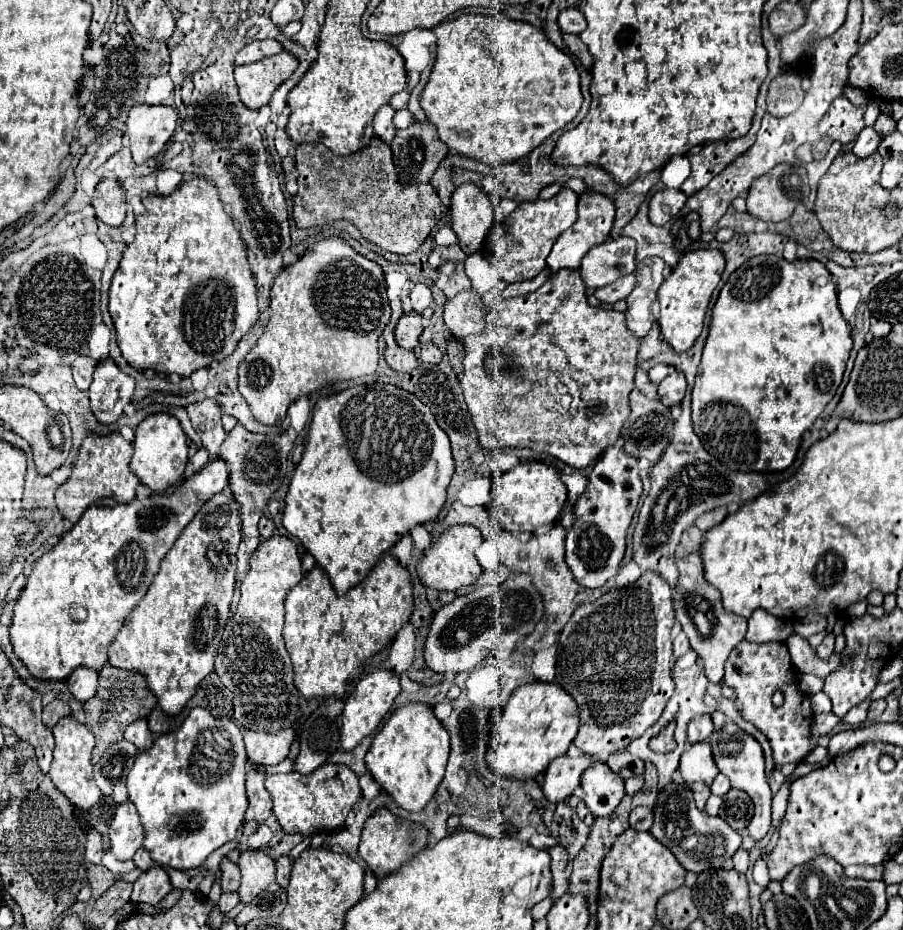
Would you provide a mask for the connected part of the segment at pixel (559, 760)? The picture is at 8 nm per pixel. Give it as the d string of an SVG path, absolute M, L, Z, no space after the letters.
M568 755L556 757L550 761L546 773L544 773L544 797L552 803L566 801L574 789L580 785L580 775L592 765L594 759L590 757L578 757L572 759Z

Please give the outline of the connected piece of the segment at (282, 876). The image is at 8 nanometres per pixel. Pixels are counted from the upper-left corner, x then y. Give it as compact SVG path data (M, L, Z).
M280 857L278 861L276 861L276 883L280 885L280 887L286 887L288 885L288 877L290 877L290 871L292 871L292 861L290 861L290 857Z

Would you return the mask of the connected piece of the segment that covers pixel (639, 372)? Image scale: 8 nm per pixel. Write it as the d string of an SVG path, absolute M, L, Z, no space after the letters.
M636 369L636 381L634 381L634 391L630 393L630 407L632 413L626 419L620 437L624 439L624 449L626 453L630 453L632 457L638 459L648 459L652 465L660 459L660 455L664 453L668 441L670 441L670 429L674 425L670 409L666 405L662 405L662 401L658 399L656 393L656 385L648 379L644 369Z

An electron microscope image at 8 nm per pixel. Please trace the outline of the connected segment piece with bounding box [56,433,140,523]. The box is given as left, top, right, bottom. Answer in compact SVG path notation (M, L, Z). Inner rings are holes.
M112 433L106 437L88 435L80 447L70 479L56 491L56 507L60 515L70 523L76 523L82 517L82 513L100 497L112 497L118 503L132 501L136 497L136 487L140 481L128 467L130 459L132 459L132 445L124 441L120 433Z

